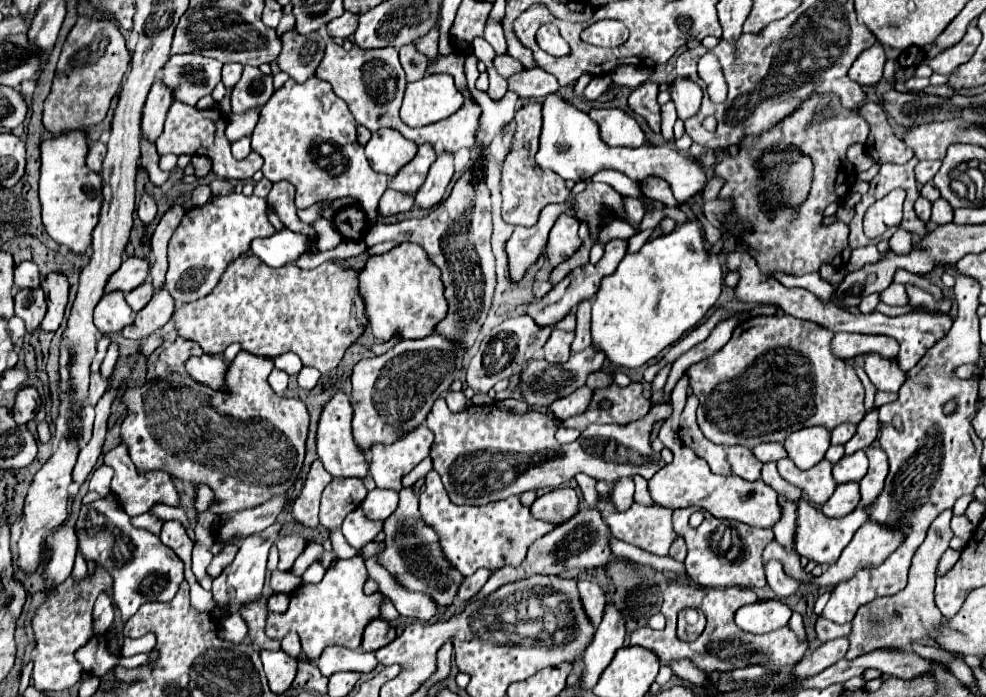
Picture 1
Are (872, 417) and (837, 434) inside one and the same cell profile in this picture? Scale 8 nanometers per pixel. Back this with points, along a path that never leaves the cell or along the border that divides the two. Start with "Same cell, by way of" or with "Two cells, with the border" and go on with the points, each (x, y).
Two cells, with the border (844, 446), (854, 436), (857, 424)

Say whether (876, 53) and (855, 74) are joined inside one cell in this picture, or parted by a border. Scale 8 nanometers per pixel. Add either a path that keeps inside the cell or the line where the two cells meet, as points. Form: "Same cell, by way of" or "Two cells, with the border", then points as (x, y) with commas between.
Same cell, by way of (857, 67)

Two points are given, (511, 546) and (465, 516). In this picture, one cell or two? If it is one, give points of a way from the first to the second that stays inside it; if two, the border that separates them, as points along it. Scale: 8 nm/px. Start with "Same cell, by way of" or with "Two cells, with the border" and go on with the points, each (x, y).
Same cell, by way of (485, 540)

